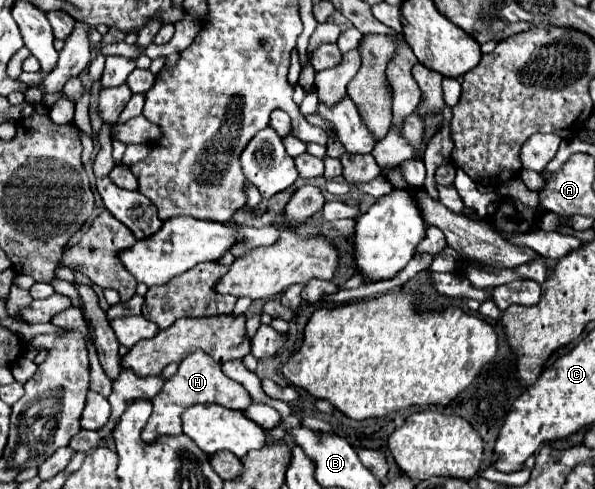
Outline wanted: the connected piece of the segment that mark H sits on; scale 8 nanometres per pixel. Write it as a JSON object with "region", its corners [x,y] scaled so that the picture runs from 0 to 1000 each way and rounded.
{"region":[[[329,718],[299,746],[299,759],[276,783],[272,800],[255,816],[255,849],[249,857],[249,869],[239,881],[239,902],[259,906],[276,890],[286,890],[286,894],[303,890],[306,885],[303,853],[319,828],[329,828],[329,824],[363,824],[363,828],[373,828],[383,836],[410,840],[410,832],[417,832],[417,824],[420,824],[420,808],[403,783],[380,771],[370,759],[370,746],[353,734],[353,726]]]}

